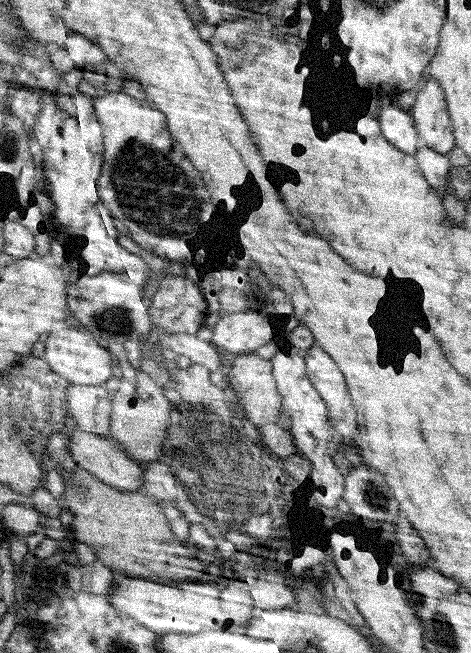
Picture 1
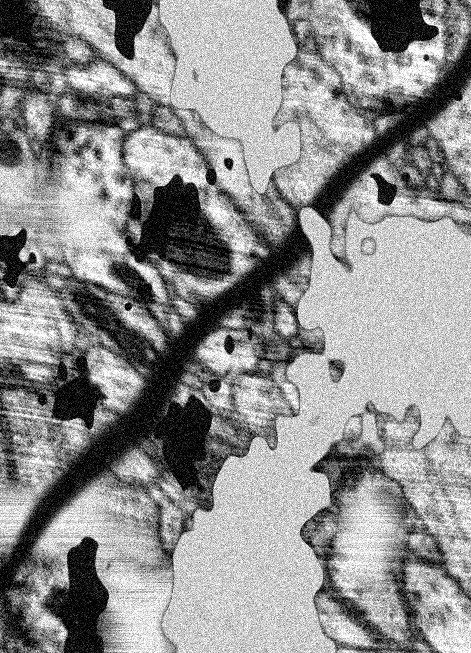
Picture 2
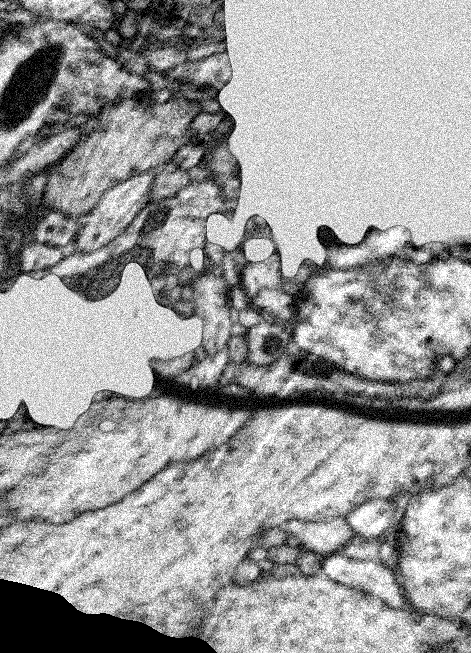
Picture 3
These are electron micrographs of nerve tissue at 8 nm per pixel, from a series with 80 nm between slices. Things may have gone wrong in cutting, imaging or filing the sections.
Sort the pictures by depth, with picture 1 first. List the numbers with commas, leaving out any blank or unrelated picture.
1, 2, 3

